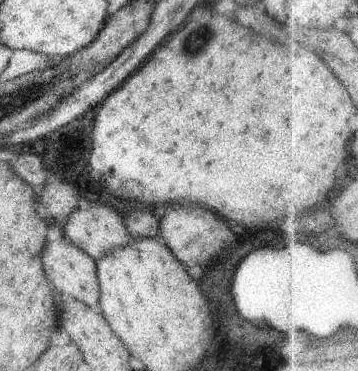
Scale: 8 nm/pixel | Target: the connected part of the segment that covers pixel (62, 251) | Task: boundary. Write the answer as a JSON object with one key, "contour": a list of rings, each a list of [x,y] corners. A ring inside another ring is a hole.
{"contour":[[[54,223],[48,231],[46,246],[42,252],[42,266],[44,266],[46,278],[54,284],[56,292],[62,292],[66,297],[79,300],[97,309],[100,300],[100,282],[96,272],[98,270],[96,260],[65,237],[62,225]]]}

